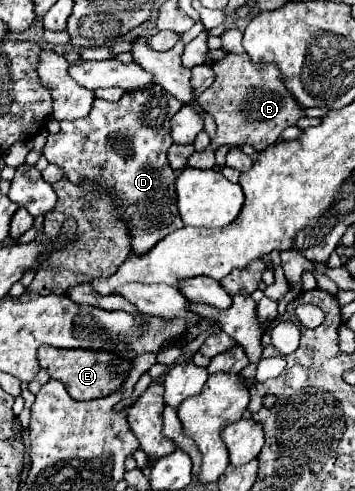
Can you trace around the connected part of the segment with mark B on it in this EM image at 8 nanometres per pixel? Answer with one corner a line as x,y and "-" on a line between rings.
229,53
223,61
213,65
213,71
217,79
209,89
205,89
205,93
197,97
197,103
213,115
217,123
217,133
207,149
197,151
189,157
189,167
213,169
215,151
221,145
253,145
257,151
261,151
273,145
273,141
279,139
283,129
295,125
295,121
303,117
303,107
293,101
291,93
285,89
285,83
279,79
279,71
275,65
259,67
249,59
247,53

